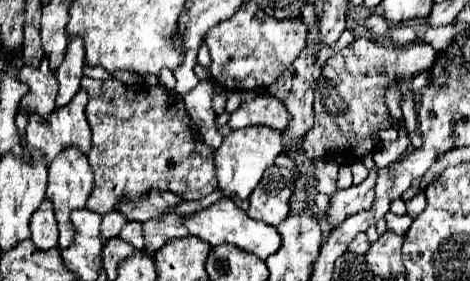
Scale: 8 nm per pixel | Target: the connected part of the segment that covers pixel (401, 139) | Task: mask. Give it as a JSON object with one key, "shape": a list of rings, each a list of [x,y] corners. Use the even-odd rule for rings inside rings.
{"shape":[[[401,123],[399,129],[399,137],[393,143],[379,143],[379,147],[373,151],[373,159],[377,167],[389,167],[389,163],[395,163],[407,149],[409,139],[405,133],[405,123]]]}

